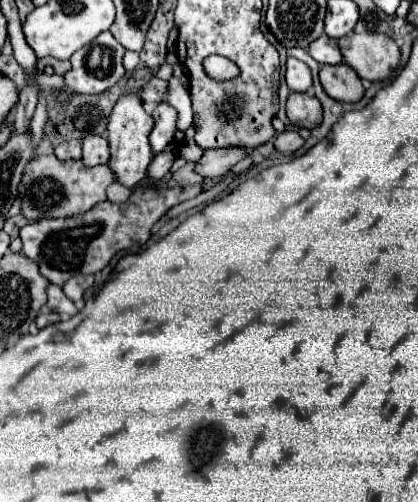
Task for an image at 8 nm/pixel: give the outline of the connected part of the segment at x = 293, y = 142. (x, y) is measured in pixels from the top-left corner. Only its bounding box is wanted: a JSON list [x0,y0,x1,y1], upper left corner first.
[274,132,304,152]

